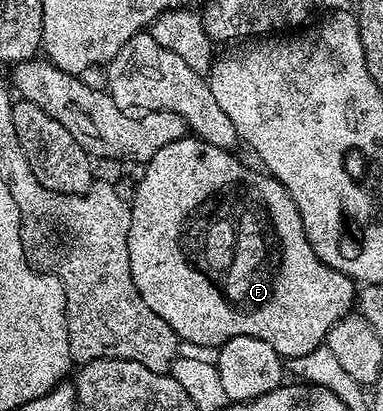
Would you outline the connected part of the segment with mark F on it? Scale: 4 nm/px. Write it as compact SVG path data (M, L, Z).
M186 136L175 140L175 144L167 144L167 148L155 152L155 156L151 156L151 160L144 163L145 175L142 176L137 191L131 195L131 224L130 234L127 236L130 272L135 288L144 303L171 326L182 342L220 348L235 336L255 336L255 340L264 340L265 343L271 344L271 348L275 348L275 352L281 355L282 359L307 356L307 352L311 352L328 339L334 324L354 309L355 283L343 272L332 270L315 252L311 240L307 240L307 232L303 228L299 208L295 200L291 200L291 192L287 192L287 188L283 188L283 184L279 184L279 180L272 174L244 166L235 155L233 150L215 148L215 144L202 142L196 136Z

